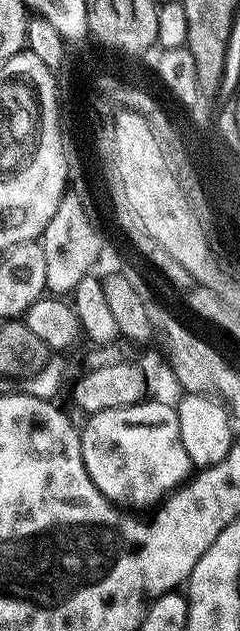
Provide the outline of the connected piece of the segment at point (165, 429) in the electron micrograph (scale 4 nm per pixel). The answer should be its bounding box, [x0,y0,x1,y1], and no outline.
[79,401,193,509]

